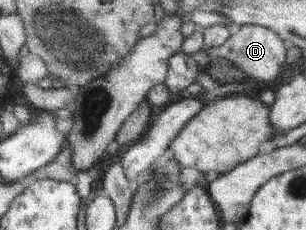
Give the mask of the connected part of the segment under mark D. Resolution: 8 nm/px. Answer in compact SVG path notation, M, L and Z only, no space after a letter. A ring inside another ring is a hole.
M240 25L233 28L230 37L224 43L216 47L206 47L205 50L211 58L222 57L232 61L238 70L250 78L268 83L283 71L287 47L287 44L268 28L261 25Z

